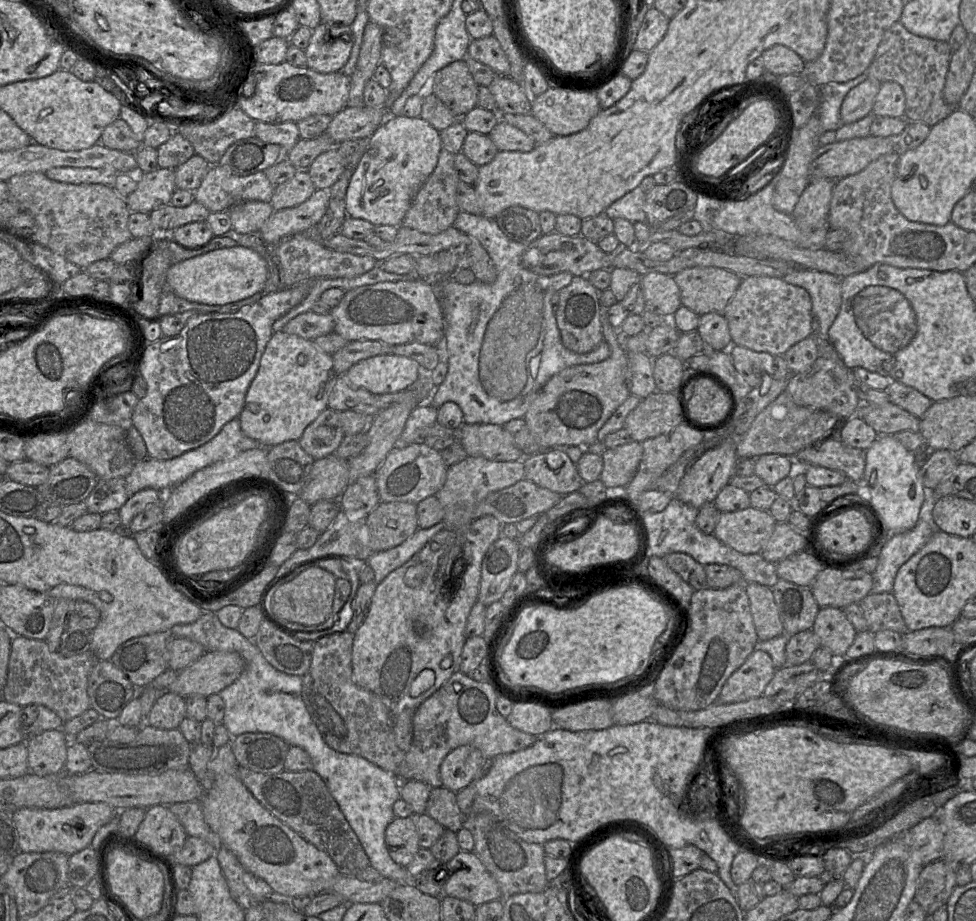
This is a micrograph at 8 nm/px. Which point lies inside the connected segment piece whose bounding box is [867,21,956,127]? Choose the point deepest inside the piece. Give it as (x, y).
(920, 65)

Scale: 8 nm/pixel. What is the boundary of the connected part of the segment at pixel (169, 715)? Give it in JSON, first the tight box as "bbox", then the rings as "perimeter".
{"bbox":[147,690,186,729],"perimeter":[[[168,690],[160,694],[147,717],[147,723],[158,729],[177,729],[186,717],[186,699]]]}

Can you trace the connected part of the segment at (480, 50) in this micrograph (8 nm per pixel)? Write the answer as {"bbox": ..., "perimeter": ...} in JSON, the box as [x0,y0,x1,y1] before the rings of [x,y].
{"bbox":[467,35,510,76],"perimeter":[[[494,35],[472,39],[467,57],[490,66],[497,74],[510,76],[510,63]]]}

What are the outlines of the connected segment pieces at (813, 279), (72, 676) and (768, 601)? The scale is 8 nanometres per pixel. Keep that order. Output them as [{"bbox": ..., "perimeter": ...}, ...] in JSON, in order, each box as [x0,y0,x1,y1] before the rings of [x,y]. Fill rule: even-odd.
[{"bbox":[783,268,842,337],"perimeter":[[[794,268],[783,276],[788,284],[804,288],[812,302],[812,318],[819,321],[819,335],[827,337],[842,304],[842,278],[817,270]]]},{"bbox":[2,636,102,723],"perimeter":[[[13,636],[12,642],[11,642],[10,659],[9,659],[9,664],[8,664],[7,681],[6,681],[6,685],[2,691],[3,699],[7,702],[19,705],[21,707],[25,707],[28,705],[46,706],[47,708],[54,711],[65,723],[65,722],[81,715],[82,713],[84,713],[85,711],[87,711],[90,708],[90,701],[89,701],[89,697],[88,697],[88,693],[87,693],[88,675],[89,675],[91,669],[93,668],[93,666],[95,665],[96,661],[102,661],[102,660],[97,660],[92,655],[92,653],[90,651],[83,653],[83,654],[71,656],[71,657],[64,657],[58,653],[52,652],[49,649],[45,640],[30,639],[30,638],[26,638],[23,636]]]},{"bbox":[746,583,784,641],"perimeter":[[[759,583],[746,584],[750,611],[759,641],[767,641],[784,634],[772,589]]]}]

